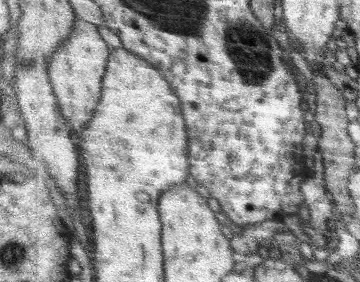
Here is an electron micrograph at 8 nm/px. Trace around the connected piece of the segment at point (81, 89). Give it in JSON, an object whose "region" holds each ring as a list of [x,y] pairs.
{"region":[[[78,20],[74,35],[56,53],[56,57],[52,57],[49,66],[56,96],[60,100],[64,115],[70,119],[72,128],[86,129],[96,113],[98,101],[102,99],[102,83],[107,76],[113,49],[104,40],[99,29],[100,27],[92,23]]]}

